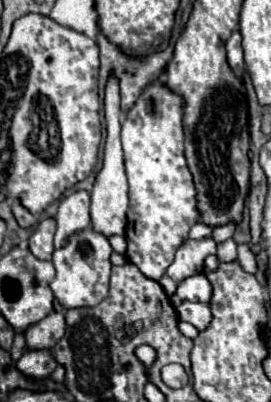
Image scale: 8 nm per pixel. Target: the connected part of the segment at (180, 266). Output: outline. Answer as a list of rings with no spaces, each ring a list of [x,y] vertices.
[[[211,237],[207,239],[187,239],[175,253],[173,263],[167,267],[167,275],[173,281],[181,281],[185,277],[203,273],[203,259],[207,255],[215,253],[215,241]]]

